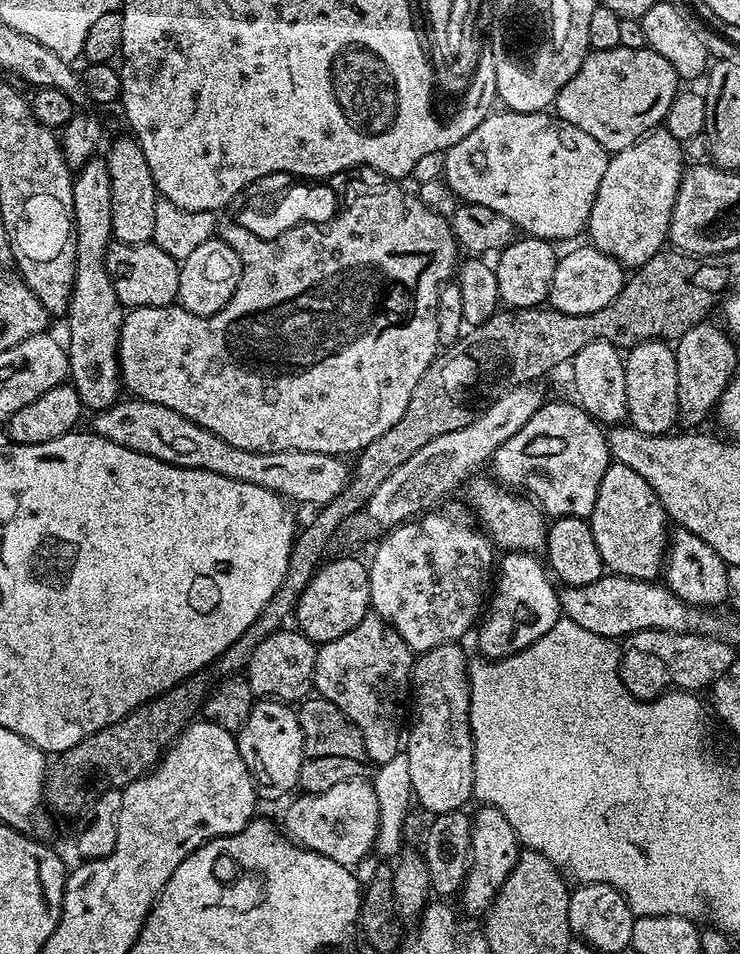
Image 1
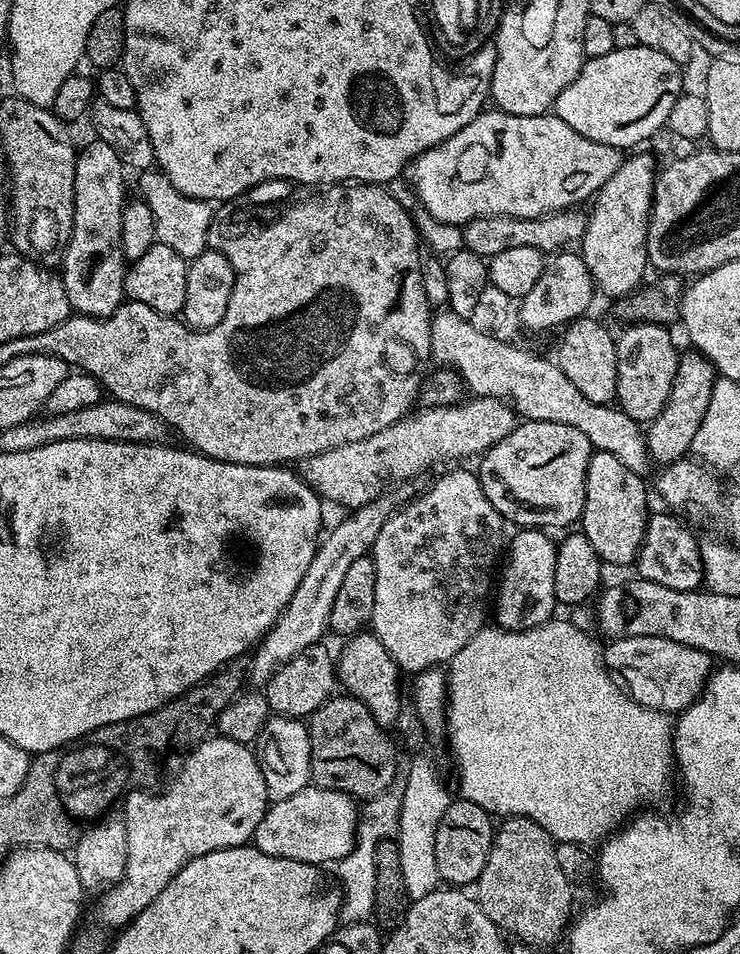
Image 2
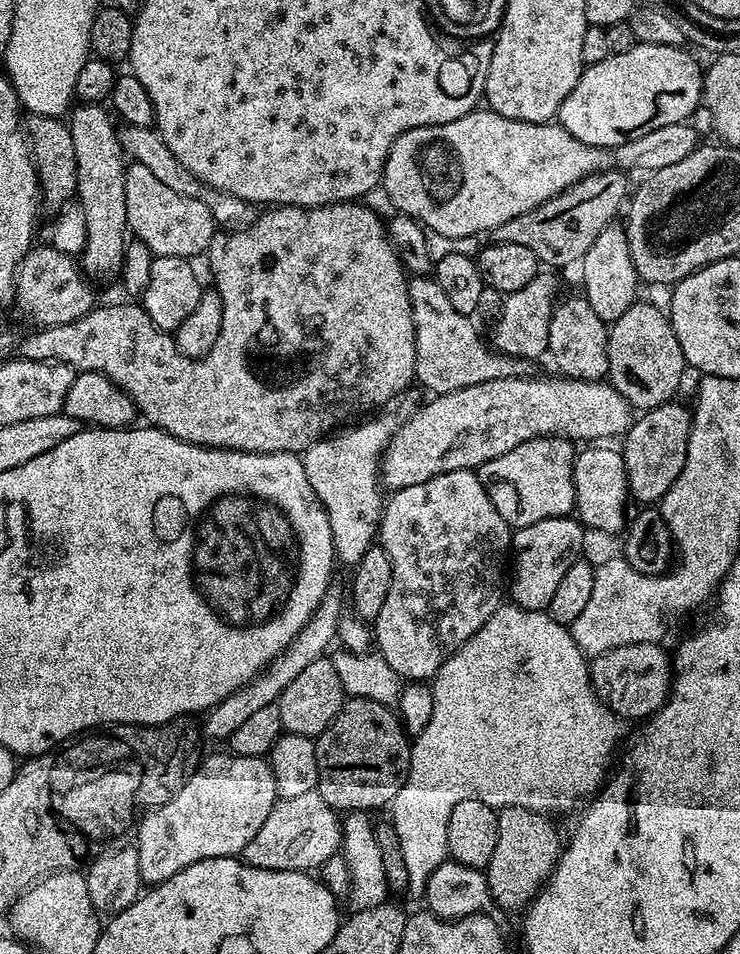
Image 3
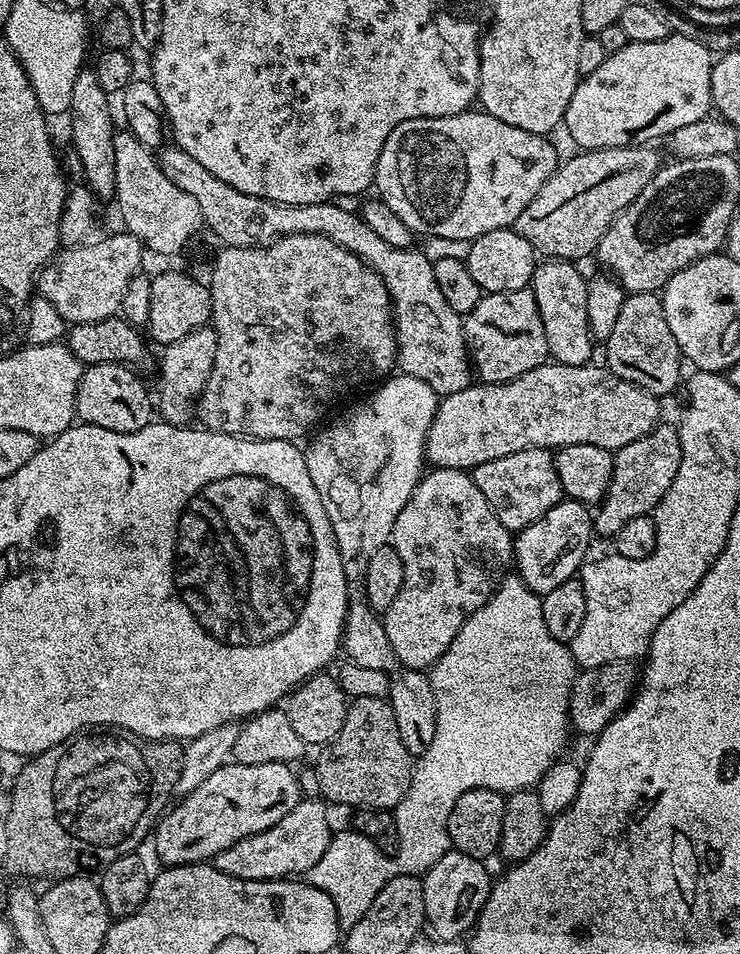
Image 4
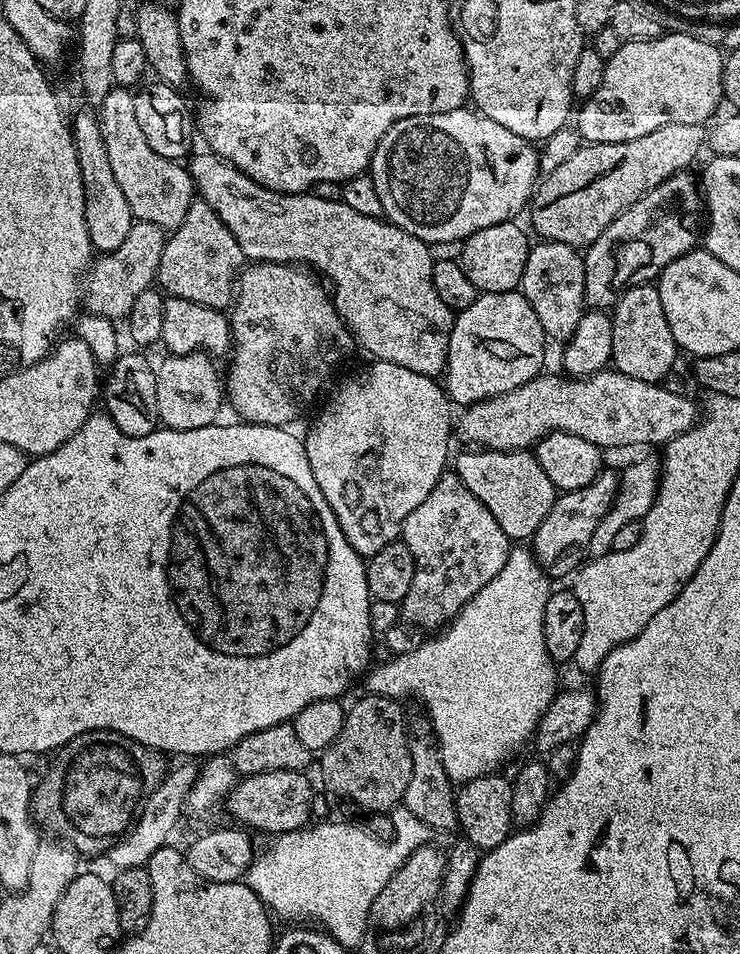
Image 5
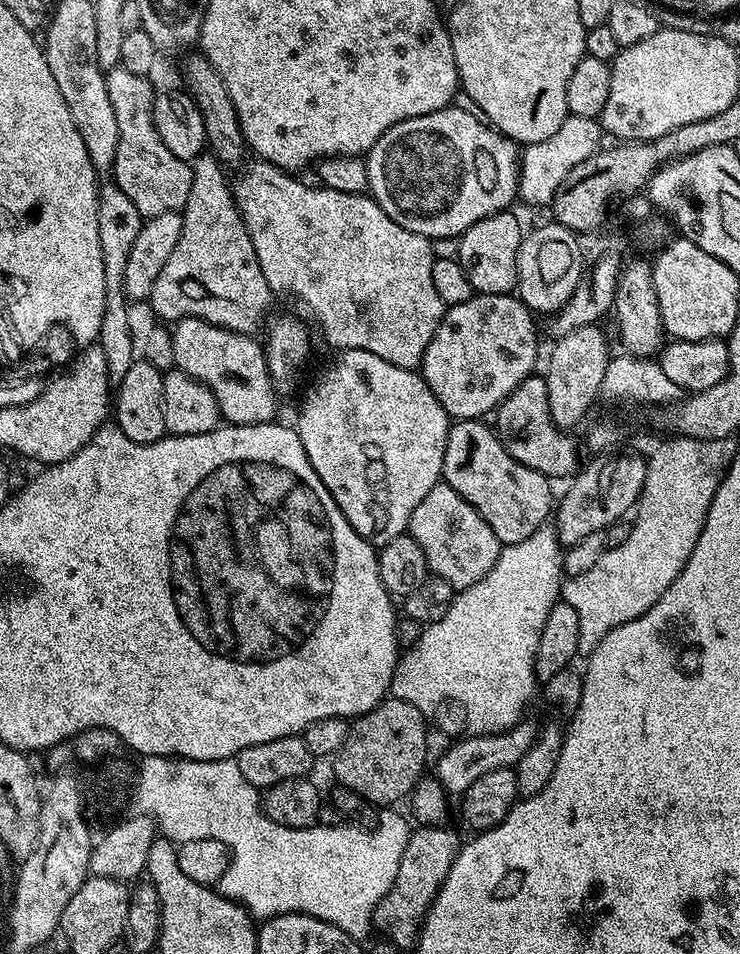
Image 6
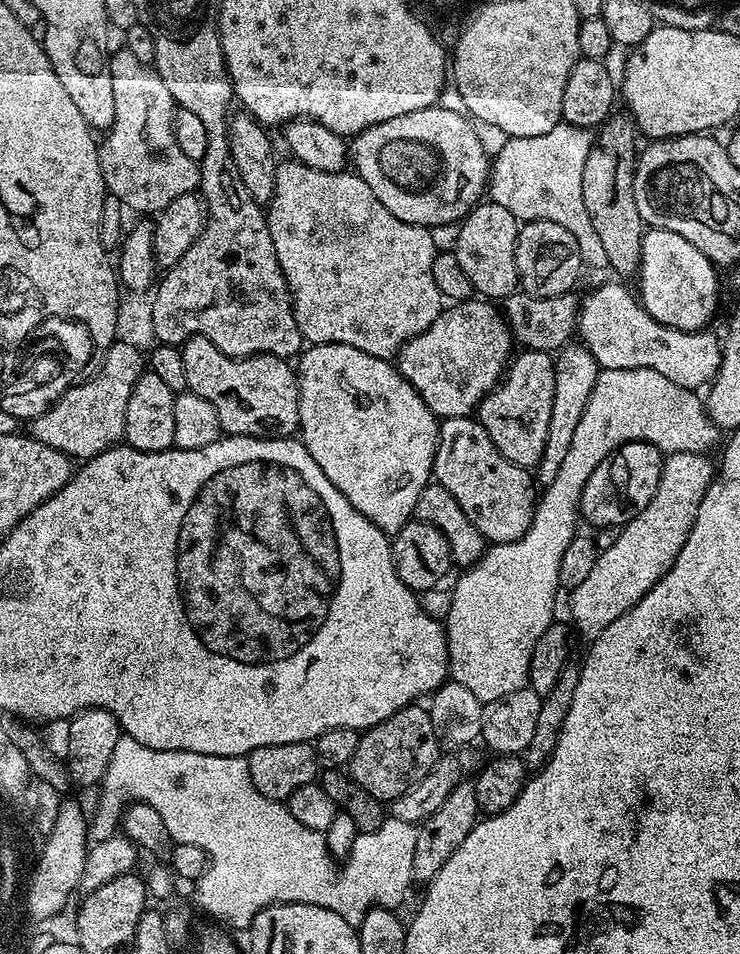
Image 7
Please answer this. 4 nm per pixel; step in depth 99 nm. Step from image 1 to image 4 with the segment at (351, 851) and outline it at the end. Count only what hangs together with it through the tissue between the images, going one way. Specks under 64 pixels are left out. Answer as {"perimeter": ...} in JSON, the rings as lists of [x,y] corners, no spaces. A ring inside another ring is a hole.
{"perimeter":[[[301,799],[294,810],[290,810],[290,814],[282,818],[282,822],[274,822],[270,830],[242,838],[234,842],[234,846],[218,853],[214,858],[214,867],[222,874],[243,880],[283,880],[311,873],[318,858],[322,858],[322,854],[326,852],[326,846],[330,846],[334,835],[334,828],[328,825],[327,810],[329,811],[319,799]]]}

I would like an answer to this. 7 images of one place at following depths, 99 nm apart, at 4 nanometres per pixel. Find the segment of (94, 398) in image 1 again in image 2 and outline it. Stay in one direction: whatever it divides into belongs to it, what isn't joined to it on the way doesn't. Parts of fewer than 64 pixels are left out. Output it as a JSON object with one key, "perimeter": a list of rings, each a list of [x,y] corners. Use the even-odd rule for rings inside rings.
{"perimeter":[[[93,139],[92,144],[88,144],[85,148],[79,149],[76,158],[76,169],[74,170],[74,222],[72,223],[72,233],[68,239],[68,245],[64,248],[62,259],[59,261],[58,275],[64,289],[66,290],[66,298],[70,302],[73,313],[81,316],[110,316],[113,310],[119,304],[124,303],[126,297],[124,295],[124,274],[126,271],[126,261],[124,258],[124,251],[120,249],[122,246],[122,210],[126,203],[126,195],[124,196],[124,172],[126,173],[126,165],[118,158],[118,154],[114,154],[114,150],[110,150],[110,146],[106,146],[106,142],[98,139]]]}

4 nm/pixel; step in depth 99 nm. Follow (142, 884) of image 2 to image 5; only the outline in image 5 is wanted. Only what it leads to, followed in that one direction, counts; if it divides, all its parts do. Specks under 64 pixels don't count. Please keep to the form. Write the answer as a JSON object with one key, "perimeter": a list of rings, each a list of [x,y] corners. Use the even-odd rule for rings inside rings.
{"perimeter":[[[274,770],[266,774],[243,777],[232,785],[226,809],[237,825],[245,829],[257,828],[260,832],[298,832],[309,823],[312,816],[312,784],[304,772]]]}

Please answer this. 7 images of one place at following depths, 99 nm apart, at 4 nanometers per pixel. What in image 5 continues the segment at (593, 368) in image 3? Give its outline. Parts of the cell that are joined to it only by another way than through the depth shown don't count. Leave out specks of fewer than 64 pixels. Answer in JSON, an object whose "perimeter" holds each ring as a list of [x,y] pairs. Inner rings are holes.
{"perimeter":[[[545,240],[536,242],[529,247],[526,258],[526,270],[522,274],[522,282],[519,291],[524,293],[524,297],[530,302],[534,314],[538,314],[538,322],[542,322],[542,330],[549,341],[568,341],[578,330],[578,322],[583,318],[586,311],[584,303],[584,257],[579,251],[562,242]]]}

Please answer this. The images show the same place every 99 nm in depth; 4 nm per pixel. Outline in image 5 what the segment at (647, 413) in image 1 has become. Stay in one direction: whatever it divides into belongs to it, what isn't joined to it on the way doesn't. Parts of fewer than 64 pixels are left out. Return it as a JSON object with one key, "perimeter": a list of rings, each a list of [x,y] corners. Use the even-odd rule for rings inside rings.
{"perimeter":[[[649,282],[625,288],[610,315],[614,330],[611,367],[642,382],[655,384],[663,381],[663,376],[676,364],[678,349],[674,342],[674,334],[670,334],[670,322],[666,322],[666,310],[662,310],[659,287]]]}

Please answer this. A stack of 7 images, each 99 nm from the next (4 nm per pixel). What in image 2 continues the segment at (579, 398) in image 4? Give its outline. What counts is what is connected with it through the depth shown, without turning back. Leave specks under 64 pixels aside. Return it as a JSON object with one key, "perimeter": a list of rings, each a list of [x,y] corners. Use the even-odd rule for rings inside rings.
{"perimeter":[[[472,396],[458,404],[441,408],[424,406],[419,410],[403,416],[370,438],[362,438],[362,442],[350,442],[307,457],[299,465],[299,475],[325,501],[333,500],[344,510],[361,508],[385,495],[391,484],[412,480],[439,460],[479,457],[508,437],[518,423],[512,405],[493,396]]]}

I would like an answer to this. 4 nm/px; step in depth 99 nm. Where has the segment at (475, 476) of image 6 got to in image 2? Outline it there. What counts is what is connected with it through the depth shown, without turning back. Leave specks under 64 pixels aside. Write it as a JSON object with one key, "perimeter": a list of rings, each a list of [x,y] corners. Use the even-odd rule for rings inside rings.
{"perimeter":[[[524,420],[502,442],[479,457],[480,485],[494,510],[509,525],[568,530],[579,521],[584,509],[586,470],[593,451],[590,438],[573,424]]]}

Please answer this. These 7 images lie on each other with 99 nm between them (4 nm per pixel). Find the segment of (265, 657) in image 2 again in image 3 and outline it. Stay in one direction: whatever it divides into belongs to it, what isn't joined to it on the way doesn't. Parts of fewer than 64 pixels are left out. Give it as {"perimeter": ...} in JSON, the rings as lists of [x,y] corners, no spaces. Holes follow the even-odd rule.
{"perimeter":[[[329,586],[321,598],[320,604],[312,611],[312,616],[302,626],[302,630],[292,641],[290,647],[279,658],[272,661],[260,675],[255,676],[248,684],[244,684],[234,694],[222,698],[215,707],[208,709],[202,720],[202,732],[205,737],[212,740],[227,741],[228,736],[250,718],[262,706],[270,706],[280,699],[282,690],[286,688],[314,660],[319,660],[333,647],[337,639],[336,627],[340,624],[342,609],[340,609],[340,592],[336,586]],[[329,647],[329,648],[328,648]],[[328,648],[328,649],[327,649]],[[326,651],[326,652],[324,652]]]}

